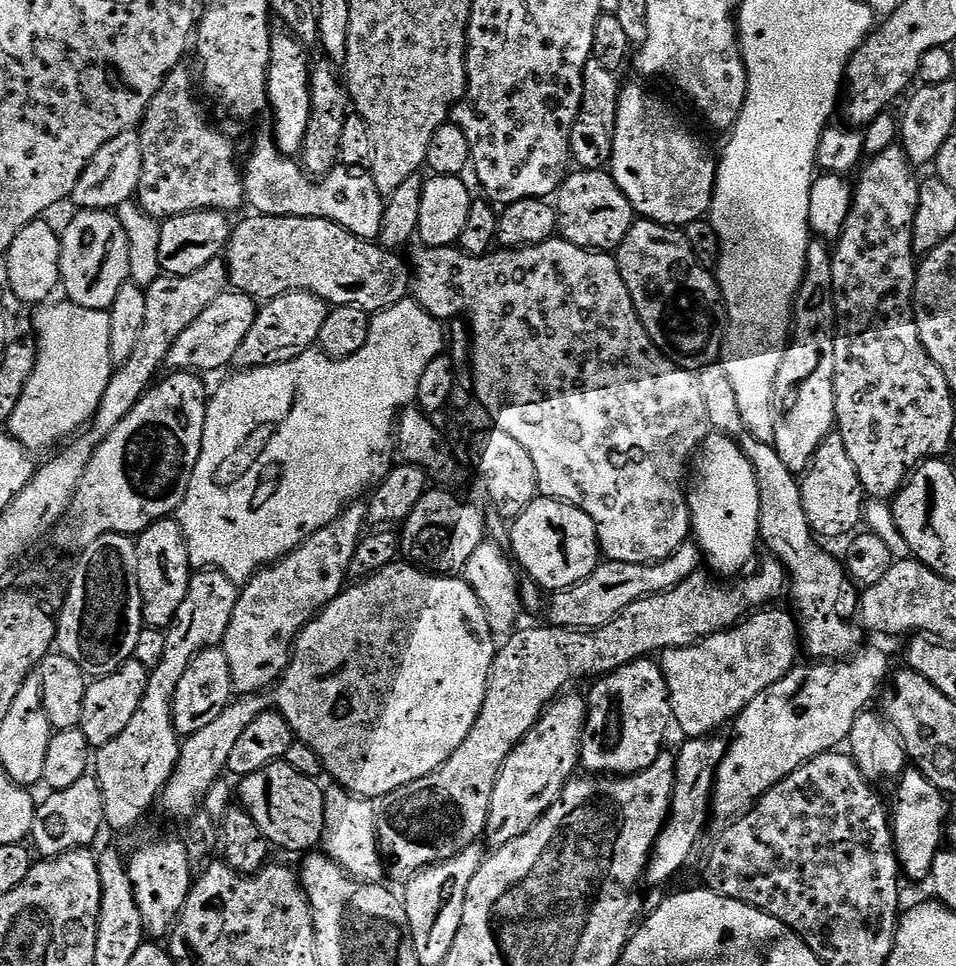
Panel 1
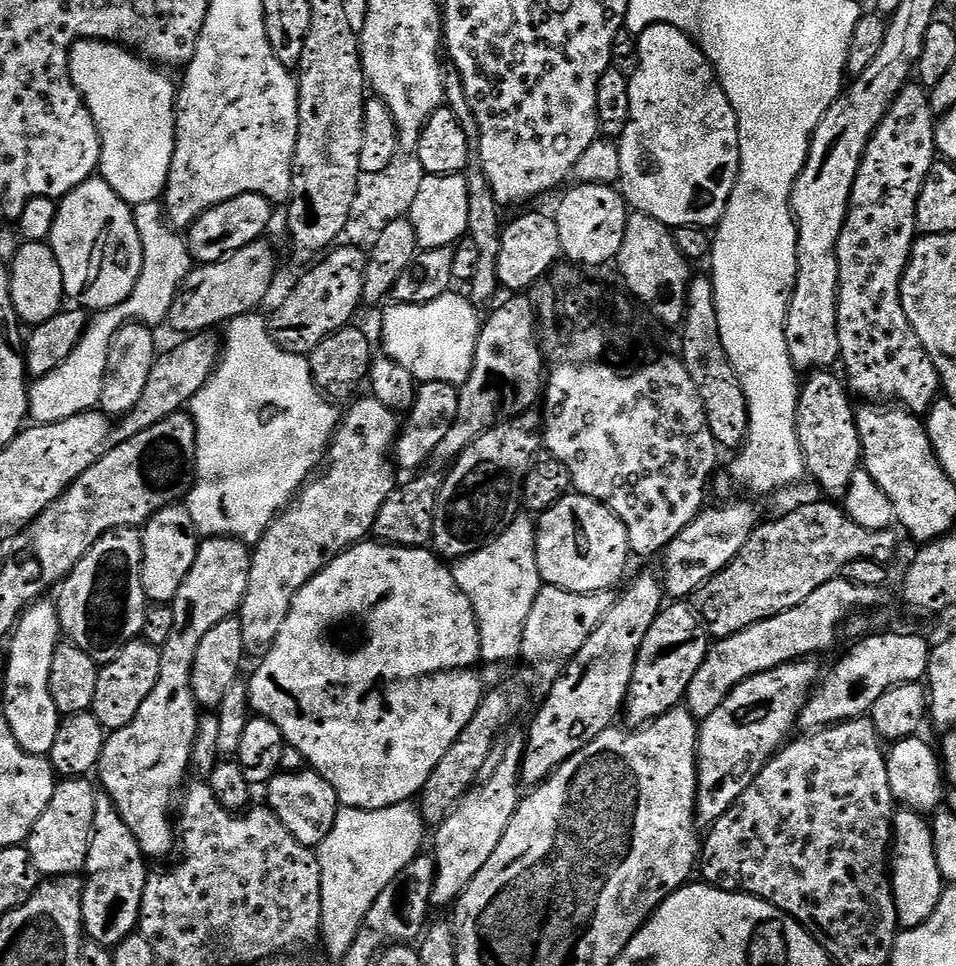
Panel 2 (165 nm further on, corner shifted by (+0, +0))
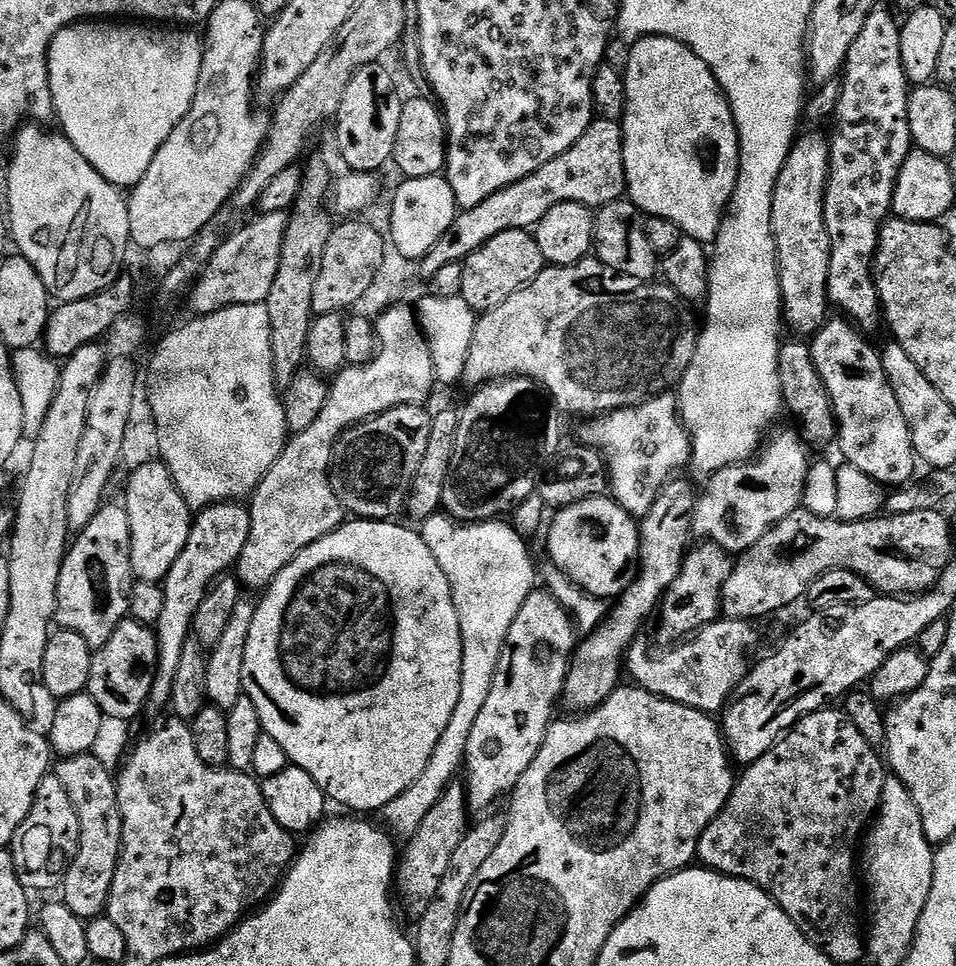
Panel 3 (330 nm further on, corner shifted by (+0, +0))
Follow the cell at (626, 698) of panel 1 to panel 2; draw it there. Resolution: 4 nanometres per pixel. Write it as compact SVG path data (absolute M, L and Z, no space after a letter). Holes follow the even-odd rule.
M672 602L669 608L667 605L654 618L644 633L640 649L636 651L632 677L628 679L626 703L623 705L632 723L629 725L647 724L649 720L655 720L657 716L677 707L687 697L690 678L694 678L698 666L702 666L709 647L709 637L696 612L684 602Z

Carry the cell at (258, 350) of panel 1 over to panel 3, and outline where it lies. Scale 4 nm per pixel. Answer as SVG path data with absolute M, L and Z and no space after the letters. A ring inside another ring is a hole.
M348 218L337 223L330 234L330 242L326 242L326 254L322 254L322 270L318 274L318 282L314 285L314 306L313 313L316 316L330 316L333 314L347 313L347 308L355 309L359 300L366 290L372 285L377 277L378 268L383 262L383 246L386 243L386 236L372 225L360 218Z

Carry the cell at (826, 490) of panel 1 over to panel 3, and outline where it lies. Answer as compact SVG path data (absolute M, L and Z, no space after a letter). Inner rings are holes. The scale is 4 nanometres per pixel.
M800 340L783 343L779 356L779 382L783 390L785 409L791 411L798 420L798 431L804 443L813 449L820 448L837 439L836 416L833 414L832 400L814 366L811 347ZM816 447L816 448L815 448Z

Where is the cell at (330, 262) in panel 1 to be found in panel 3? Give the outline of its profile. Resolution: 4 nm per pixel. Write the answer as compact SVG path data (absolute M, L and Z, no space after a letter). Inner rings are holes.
M593 119L586 134L582 134L566 154L558 154L554 162L546 162L542 170L522 178L522 182L498 190L498 194L482 202L482 206L461 211L452 223L452 231L447 232L419 261L419 275L430 278L438 274L442 266L463 261L472 249L486 246L490 238L498 238L498 234L506 234L506 230L535 229L559 204L585 204L593 210L605 208L615 200L625 199L627 186L623 127L615 120Z

